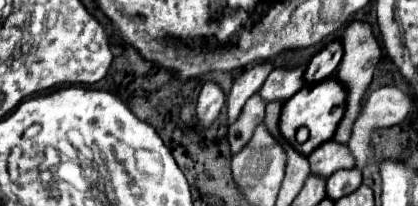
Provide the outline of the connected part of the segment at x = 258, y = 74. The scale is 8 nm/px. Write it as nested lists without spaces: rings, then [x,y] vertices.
[[[255,65],[253,69],[249,69],[247,73],[243,73],[241,77],[235,79],[229,95],[227,95],[227,123],[235,123],[243,105],[247,103],[247,99],[251,95],[255,95],[259,91],[259,87],[263,85],[263,81],[267,79],[267,75],[271,73],[271,65]]]

